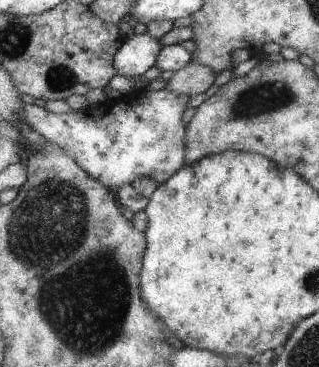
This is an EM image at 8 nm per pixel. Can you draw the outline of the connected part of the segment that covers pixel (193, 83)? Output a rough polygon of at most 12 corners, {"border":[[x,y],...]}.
{"border":[[192,62],[175,72],[166,88],[193,98],[215,83],[218,73]]}

